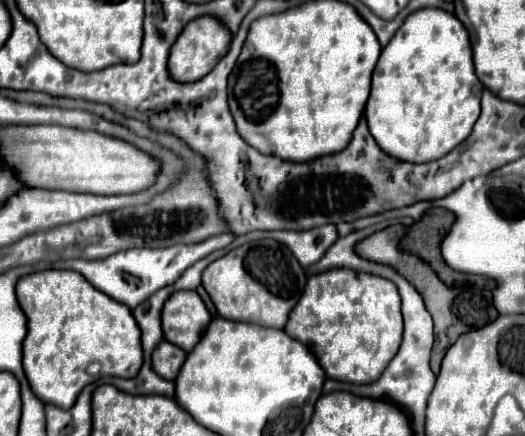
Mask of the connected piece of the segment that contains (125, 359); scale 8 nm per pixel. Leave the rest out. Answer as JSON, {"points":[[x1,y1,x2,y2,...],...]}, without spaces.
{"points":[[43,270,19,278,17,302,27,316,23,372,45,404,69,410,77,394,104,376,135,378,143,364,141,330,131,310,71,270]]}

